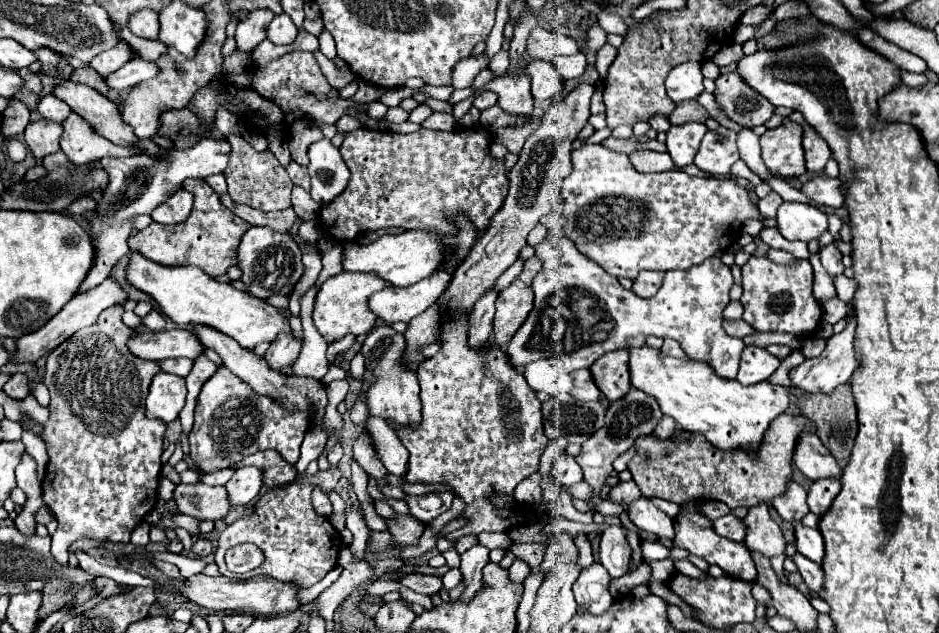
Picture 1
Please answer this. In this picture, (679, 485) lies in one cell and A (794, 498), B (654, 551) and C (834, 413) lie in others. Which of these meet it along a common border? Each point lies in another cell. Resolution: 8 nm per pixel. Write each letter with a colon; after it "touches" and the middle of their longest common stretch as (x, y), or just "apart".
A: touches (782, 493)
B: apart
C: touches (811, 421)

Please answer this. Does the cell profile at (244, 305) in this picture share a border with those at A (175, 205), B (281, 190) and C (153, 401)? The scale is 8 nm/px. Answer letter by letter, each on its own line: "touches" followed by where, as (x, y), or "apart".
A: apart
B: apart
C: apart

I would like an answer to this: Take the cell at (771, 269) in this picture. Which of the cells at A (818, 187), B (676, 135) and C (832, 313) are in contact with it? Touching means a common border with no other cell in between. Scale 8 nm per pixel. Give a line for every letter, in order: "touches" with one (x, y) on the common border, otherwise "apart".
A: apart
B: apart
C: touches (822, 311)

